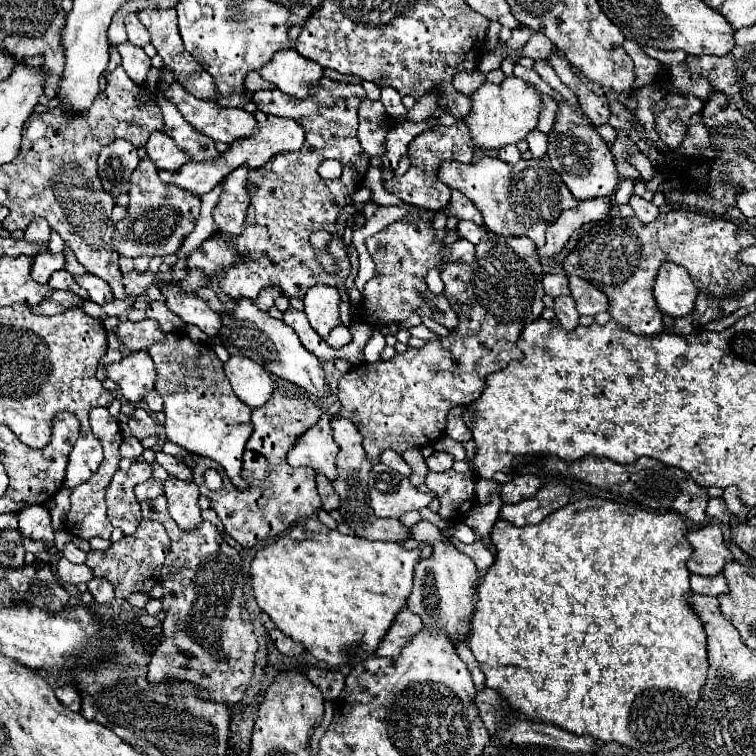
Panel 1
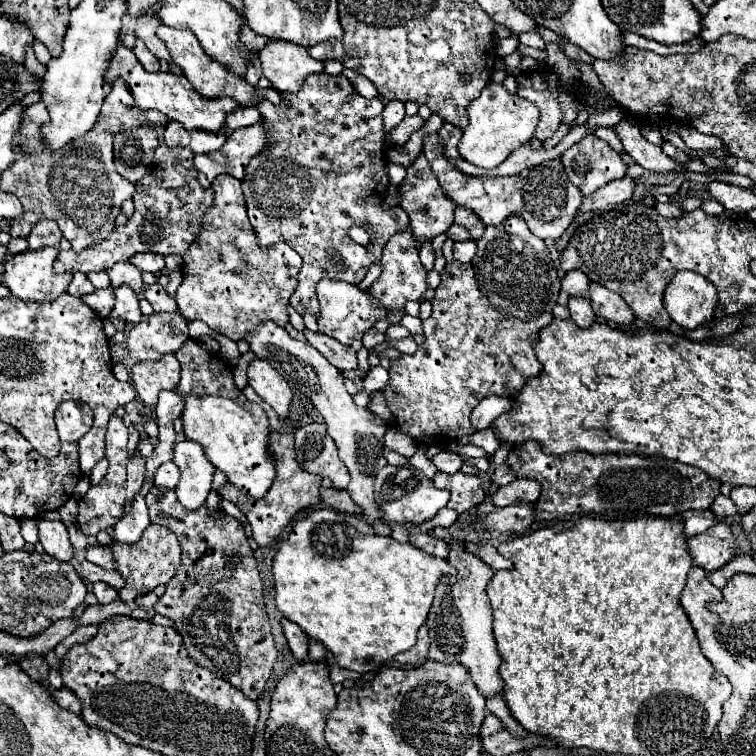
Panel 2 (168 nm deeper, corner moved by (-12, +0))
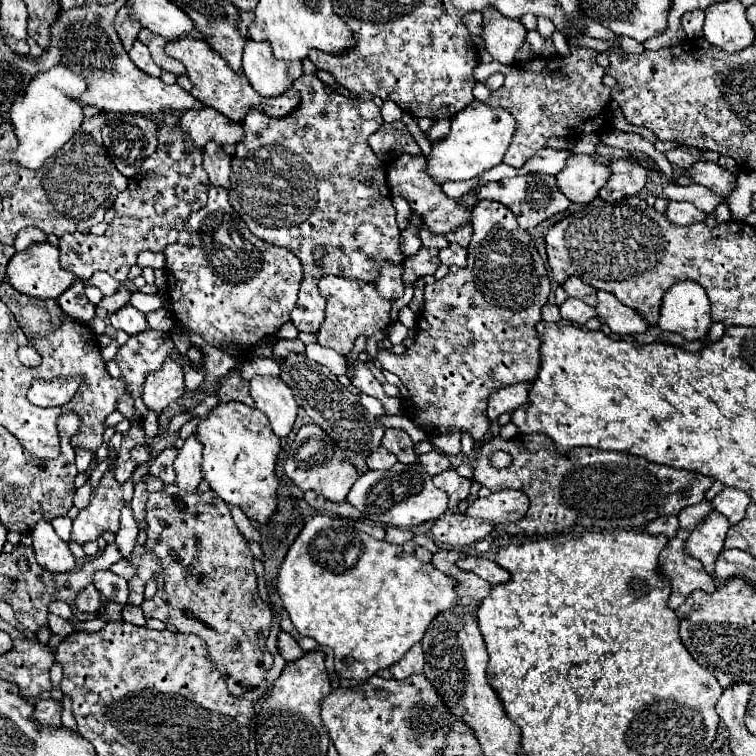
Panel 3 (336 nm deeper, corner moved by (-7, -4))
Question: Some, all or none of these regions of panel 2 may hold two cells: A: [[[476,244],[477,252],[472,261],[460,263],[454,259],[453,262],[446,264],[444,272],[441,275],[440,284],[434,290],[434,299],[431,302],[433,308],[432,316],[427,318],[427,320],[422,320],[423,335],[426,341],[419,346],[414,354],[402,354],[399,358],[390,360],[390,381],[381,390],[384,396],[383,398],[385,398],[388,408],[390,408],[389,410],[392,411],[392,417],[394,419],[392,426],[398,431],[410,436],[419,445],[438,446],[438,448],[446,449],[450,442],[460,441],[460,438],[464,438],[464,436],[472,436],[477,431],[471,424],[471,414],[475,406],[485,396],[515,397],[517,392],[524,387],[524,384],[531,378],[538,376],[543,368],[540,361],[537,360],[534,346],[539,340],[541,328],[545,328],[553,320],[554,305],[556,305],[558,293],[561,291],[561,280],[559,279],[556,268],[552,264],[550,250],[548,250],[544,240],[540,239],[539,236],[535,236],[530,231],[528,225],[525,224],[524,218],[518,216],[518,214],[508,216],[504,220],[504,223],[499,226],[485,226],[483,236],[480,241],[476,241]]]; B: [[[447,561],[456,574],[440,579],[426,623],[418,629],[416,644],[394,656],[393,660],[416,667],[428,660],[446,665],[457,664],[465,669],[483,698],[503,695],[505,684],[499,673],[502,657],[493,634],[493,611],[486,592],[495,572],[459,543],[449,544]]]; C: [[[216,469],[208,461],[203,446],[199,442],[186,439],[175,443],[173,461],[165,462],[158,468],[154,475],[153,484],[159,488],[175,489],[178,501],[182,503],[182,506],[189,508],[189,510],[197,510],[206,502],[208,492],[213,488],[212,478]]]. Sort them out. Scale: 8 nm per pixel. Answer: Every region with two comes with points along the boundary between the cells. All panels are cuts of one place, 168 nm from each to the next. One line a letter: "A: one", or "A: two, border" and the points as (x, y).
A: one
B: two, border (425, 624), (427, 625), (430, 638), (429, 659)
C: two, border (173, 460), (180, 475), (175, 488)

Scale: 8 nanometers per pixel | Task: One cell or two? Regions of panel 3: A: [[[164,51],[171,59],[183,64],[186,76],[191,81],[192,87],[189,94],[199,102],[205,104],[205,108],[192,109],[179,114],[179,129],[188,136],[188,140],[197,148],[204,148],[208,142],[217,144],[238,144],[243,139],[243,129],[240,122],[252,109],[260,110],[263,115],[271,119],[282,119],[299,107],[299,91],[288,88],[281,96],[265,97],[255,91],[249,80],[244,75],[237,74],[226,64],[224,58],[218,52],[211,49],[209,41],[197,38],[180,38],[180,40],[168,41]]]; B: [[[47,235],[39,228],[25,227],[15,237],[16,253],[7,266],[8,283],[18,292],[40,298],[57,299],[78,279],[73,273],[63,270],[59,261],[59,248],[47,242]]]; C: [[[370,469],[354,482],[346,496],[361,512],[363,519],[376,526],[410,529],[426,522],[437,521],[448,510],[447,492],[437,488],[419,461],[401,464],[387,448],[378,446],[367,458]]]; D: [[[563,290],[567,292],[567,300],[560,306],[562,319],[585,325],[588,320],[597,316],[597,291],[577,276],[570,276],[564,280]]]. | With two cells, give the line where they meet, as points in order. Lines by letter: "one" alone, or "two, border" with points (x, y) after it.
A: two, border (206, 107), (213, 107), (231, 121), (239, 123)
B: two, border (45, 241), (32, 243), (25, 249), (16, 251)
C: two, border (398, 461), (387, 469), (370, 469)
D: two, border (569, 297), (576, 297), (594, 307)

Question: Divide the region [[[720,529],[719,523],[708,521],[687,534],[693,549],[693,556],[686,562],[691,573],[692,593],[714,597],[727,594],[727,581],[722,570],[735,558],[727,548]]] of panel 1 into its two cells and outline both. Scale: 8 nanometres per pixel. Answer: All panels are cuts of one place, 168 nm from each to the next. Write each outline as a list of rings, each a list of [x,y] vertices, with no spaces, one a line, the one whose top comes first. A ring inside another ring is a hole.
[[[708,521],[699,529],[690,530],[688,542],[693,549],[693,556],[686,562],[688,571],[703,577],[717,576],[724,566],[733,562],[732,552],[725,544],[719,523]]]
[[[720,573],[717,576],[703,577],[696,574],[690,575],[691,591],[695,594],[702,594],[707,596],[721,596],[721,594],[727,594],[727,581]]]

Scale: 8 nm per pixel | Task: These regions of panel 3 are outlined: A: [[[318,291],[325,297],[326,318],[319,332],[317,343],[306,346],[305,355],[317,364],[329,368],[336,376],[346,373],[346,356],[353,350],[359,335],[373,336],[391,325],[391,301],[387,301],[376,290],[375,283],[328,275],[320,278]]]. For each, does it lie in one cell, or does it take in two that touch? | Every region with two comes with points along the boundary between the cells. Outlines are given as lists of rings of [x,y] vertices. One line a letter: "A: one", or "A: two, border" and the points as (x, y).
A: two, border (317, 343), (334, 349), (344, 357)

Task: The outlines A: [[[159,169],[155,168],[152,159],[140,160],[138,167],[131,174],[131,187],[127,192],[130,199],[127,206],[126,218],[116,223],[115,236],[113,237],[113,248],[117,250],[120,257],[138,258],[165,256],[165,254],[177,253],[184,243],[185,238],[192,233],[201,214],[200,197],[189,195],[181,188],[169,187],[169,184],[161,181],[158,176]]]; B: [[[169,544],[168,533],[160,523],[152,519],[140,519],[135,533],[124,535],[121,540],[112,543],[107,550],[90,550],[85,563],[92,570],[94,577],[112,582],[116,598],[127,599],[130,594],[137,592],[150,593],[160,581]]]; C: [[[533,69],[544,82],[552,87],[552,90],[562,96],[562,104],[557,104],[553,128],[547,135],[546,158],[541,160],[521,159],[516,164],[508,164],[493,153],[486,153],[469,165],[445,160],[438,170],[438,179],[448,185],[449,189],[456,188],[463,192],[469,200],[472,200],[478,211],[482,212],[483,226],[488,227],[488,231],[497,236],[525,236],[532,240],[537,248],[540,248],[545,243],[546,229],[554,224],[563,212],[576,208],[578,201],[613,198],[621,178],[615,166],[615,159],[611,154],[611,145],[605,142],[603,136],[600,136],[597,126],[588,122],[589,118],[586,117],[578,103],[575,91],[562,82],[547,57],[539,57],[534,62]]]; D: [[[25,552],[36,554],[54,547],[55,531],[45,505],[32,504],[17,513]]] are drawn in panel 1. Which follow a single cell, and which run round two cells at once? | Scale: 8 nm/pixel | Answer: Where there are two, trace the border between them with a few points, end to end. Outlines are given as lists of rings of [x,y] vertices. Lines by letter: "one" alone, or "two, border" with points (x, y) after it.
A: one
B: one
C: two, border (546, 158), (548, 164), (559, 175), (571, 195), (577, 201)
D: two, border (22, 535), (24, 534), (35, 540), (41, 540), (48, 548)

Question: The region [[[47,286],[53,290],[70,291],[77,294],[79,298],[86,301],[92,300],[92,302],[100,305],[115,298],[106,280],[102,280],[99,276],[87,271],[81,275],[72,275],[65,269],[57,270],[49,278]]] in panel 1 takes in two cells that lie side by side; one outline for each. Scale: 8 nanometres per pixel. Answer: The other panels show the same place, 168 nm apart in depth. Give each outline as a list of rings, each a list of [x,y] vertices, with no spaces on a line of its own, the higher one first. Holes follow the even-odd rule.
[[[65,269],[53,272],[52,277],[49,278],[47,286],[53,290],[67,290],[73,294],[77,294],[79,298],[86,301],[90,300],[87,290],[78,286],[78,283],[74,281],[73,275]]]
[[[85,271],[81,275],[73,275],[73,278],[78,286],[87,290],[90,300],[96,304],[103,305],[115,298],[106,280],[100,279],[99,276]]]

